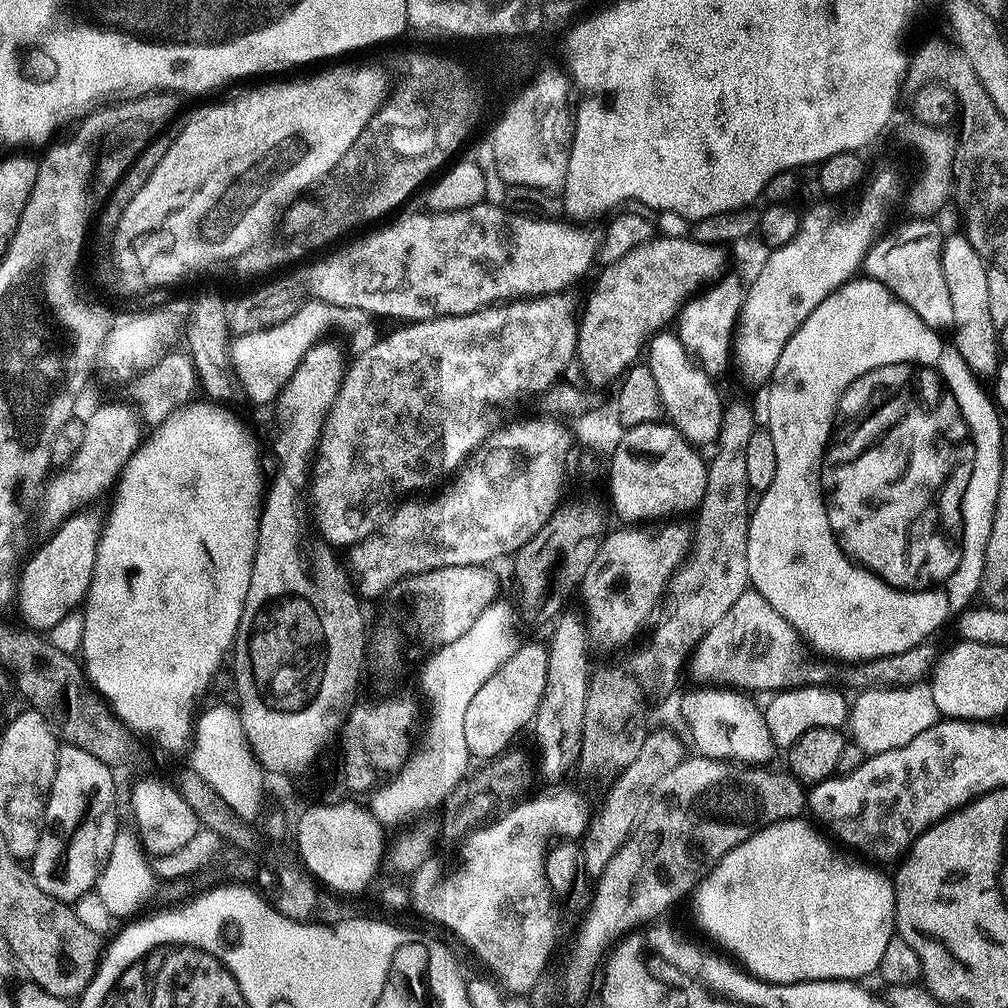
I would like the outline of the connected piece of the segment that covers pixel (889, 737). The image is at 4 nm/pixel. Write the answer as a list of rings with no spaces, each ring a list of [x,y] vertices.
[[[913,686],[901,690],[864,690],[850,704],[851,739],[866,754],[886,752],[906,746],[930,726],[941,719],[938,706],[934,706],[931,687]]]

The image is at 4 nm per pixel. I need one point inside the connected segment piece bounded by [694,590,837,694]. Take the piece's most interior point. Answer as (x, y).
(752, 646)

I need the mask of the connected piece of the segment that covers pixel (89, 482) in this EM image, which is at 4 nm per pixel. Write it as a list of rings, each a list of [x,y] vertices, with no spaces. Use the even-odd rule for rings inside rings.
[[[104,404],[85,419],[85,442],[68,466],[59,471],[57,477],[53,477],[45,489],[46,508],[48,504],[49,510],[57,519],[67,519],[87,507],[88,502],[98,497],[108,485],[113,485],[123,473],[123,468],[140,446],[144,436],[141,417],[137,409],[133,405],[130,406]]]

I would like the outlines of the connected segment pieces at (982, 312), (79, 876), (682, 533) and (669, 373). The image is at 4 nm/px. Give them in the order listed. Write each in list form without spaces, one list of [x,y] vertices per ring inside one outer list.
[[[963,234],[945,235],[940,246],[940,266],[942,278],[946,280],[946,291],[950,294],[950,307],[954,310],[950,329],[951,343],[956,345],[958,354],[962,354],[973,374],[980,378],[995,377],[996,368],[1002,359],[1002,349],[998,343],[998,329],[990,322],[985,257],[977,254]]]
[[[65,743],[61,747],[58,754],[58,766],[54,774],[54,786],[48,795],[48,804],[44,808],[45,821],[40,829],[40,841],[36,847],[36,853],[30,857],[30,871],[34,882],[38,882],[38,886],[42,886],[42,890],[46,890],[46,894],[50,894],[55,900],[76,902],[84,893],[93,891],[96,880],[100,876],[100,871],[104,869],[104,863],[108,861],[108,855],[114,846],[114,838],[118,831],[118,825],[116,825],[116,780],[112,777],[112,773],[114,773],[113,769],[106,762],[99,761],[94,754],[87,753],[86,750],[80,749],[78,745]]]
[[[660,522],[657,528],[650,528],[654,526],[624,526],[624,529],[621,532],[612,532],[608,537],[605,535],[603,539],[600,540],[600,548],[594,554],[592,560],[587,561],[586,567],[588,569],[584,572],[584,581],[580,584],[580,592],[585,600],[583,611],[586,613],[587,623],[590,625],[591,631],[596,632],[608,632],[608,636],[612,640],[617,640],[618,643],[624,644],[627,640],[632,640],[640,632],[640,627],[648,620],[648,615],[652,611],[659,609],[661,607],[662,601],[665,599],[668,584],[672,581],[672,577],[676,575],[680,570],[680,565],[684,563],[684,560],[687,559],[689,551],[692,546],[692,541],[694,539],[694,532],[691,527],[688,528],[684,524],[662,524],[666,522]]]
[[[660,330],[647,341],[646,363],[650,374],[654,374],[660,401],[672,427],[677,428],[690,442],[715,441],[720,434],[724,413],[722,399],[712,385],[715,384],[713,377],[700,367],[691,352],[686,351],[675,331]]]

